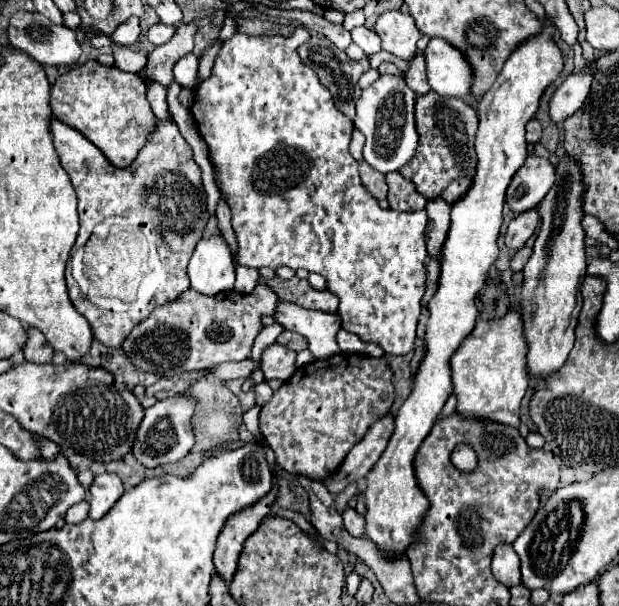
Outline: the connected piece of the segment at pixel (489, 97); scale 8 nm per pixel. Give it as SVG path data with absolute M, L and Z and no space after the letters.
M545 16L541 34L527 38L505 62L495 84L481 98L479 130L475 138L477 172L469 192L451 206L451 228L441 256L441 278L435 296L429 302L429 320L425 330L425 358L415 374L413 392L403 402L397 418L395 432L381 454L379 462L371 468L365 488L367 504L367 536L385 552L405 552L413 544L413 534L421 524L429 500L417 486L413 472L413 456L429 430L435 424L447 396L451 394L451 366L449 358L459 344L469 336L479 316L475 296L485 286L487 270L497 260L497 236L501 228L501 210L505 204L505 190L513 174L527 158L525 124L539 110L539 100L545 88L563 72L563 54L555 42L557 28Z

